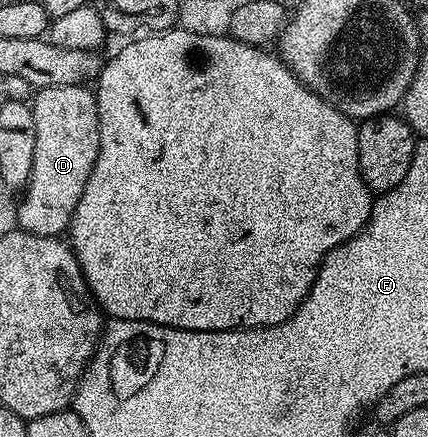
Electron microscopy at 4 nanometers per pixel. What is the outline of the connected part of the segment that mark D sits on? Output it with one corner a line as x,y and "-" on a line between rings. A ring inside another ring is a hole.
71,86
65,89
66,100
33,101
34,133
36,150
30,171
30,179
25,185
21,198
17,201
17,227
24,232
41,236
61,237
69,229
70,219
76,210
76,202
92,174
92,166
100,150
100,122
98,121
98,97
86,86

